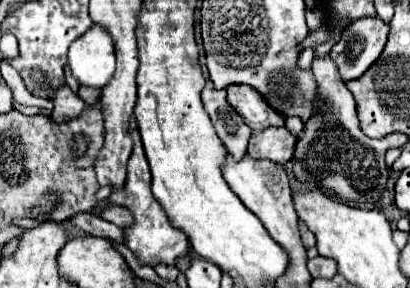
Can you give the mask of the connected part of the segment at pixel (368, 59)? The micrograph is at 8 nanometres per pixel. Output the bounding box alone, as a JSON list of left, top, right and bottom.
[330,17,388,79]

